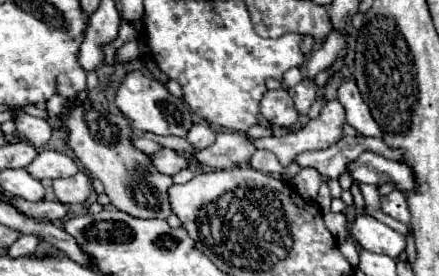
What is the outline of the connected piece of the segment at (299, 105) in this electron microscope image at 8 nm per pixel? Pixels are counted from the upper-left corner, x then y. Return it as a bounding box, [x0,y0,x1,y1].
[288,79,316,115]

